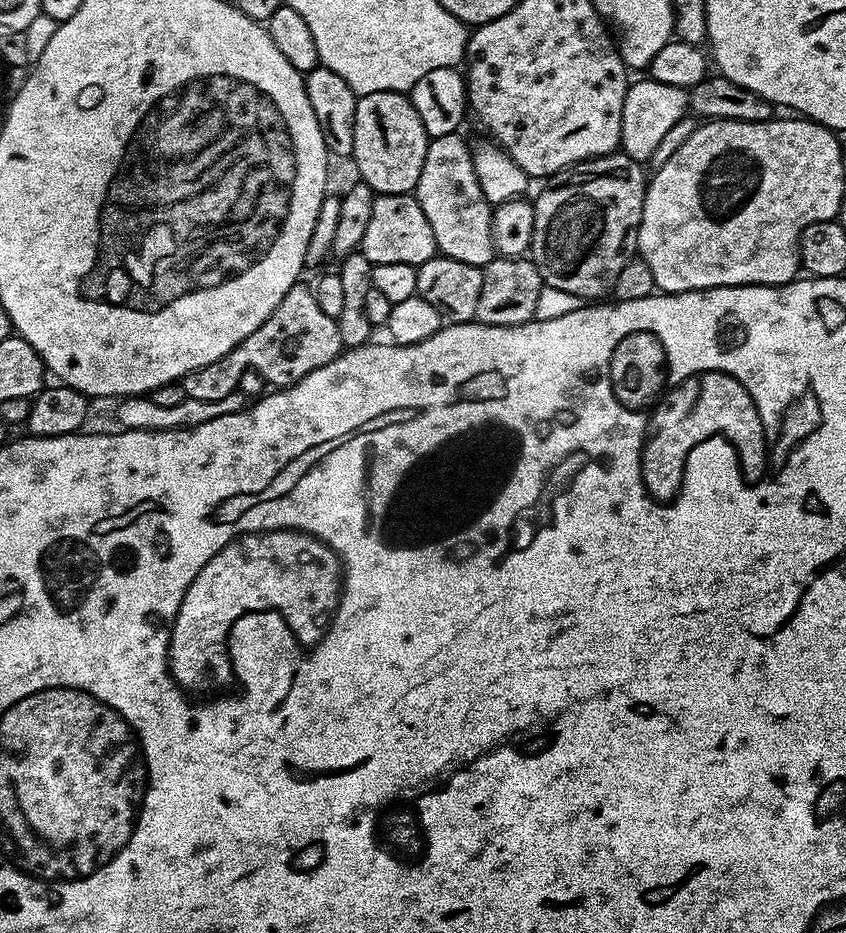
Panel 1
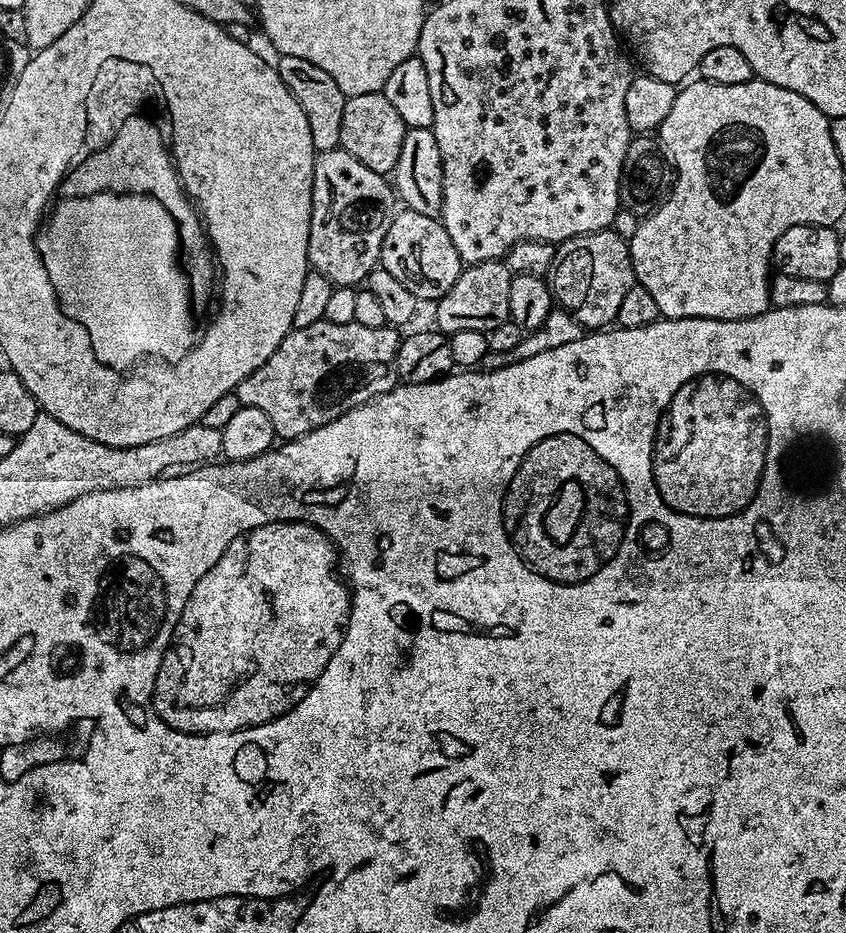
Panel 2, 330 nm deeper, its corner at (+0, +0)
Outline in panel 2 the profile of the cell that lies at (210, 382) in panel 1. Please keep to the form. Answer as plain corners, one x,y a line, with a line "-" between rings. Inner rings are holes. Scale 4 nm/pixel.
319,320
310,326
293,328
282,338
278,350
254,370
236,387
236,397
242,406
254,407
273,422
275,435
281,441
298,440
300,437
310,434
310,430
318,430
318,426
326,426
334,422
342,414
386,394
391,388
395,388
396,355
402,339
401,333
392,326
371,328
370,326
358,326
357,324
339,324
329,320

